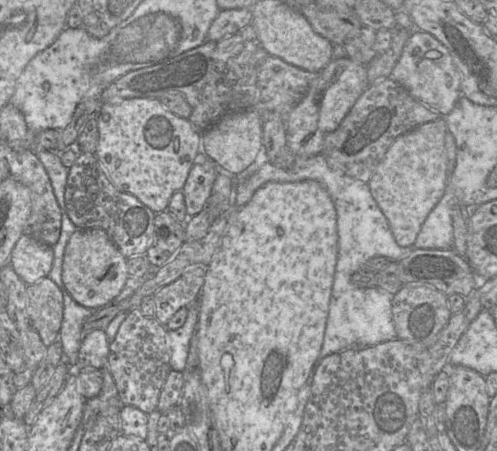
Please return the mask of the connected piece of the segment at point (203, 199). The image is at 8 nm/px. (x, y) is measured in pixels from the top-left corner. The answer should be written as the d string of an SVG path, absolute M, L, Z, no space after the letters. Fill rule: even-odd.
M201 135L196 162L191 168L182 189L188 216L195 216L205 208L207 200L211 196L211 190L217 175L224 172L205 153ZM200 154L204 154L204 156Z

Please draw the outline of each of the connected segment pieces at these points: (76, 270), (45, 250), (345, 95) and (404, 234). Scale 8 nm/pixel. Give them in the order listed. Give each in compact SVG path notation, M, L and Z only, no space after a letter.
M100 228L77 229L65 248L62 280L71 297L89 309L100 309L113 301L129 278L127 259Z
M22 235L14 246L9 264L26 285L47 277L54 260L53 247Z
M349 57L332 59L319 72L307 95L289 113L286 146L295 156L312 157L321 153L325 135L338 128L368 86L366 65L355 62Z
M440 117L436 121L424 123L399 136L390 145L368 181L371 195L387 219L396 243L401 247L407 247L414 243L428 214L445 192L447 185L447 155L444 140L447 131L446 122L443 117Z

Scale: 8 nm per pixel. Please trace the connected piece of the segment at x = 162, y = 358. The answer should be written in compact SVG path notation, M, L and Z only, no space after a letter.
M140 308L124 312L128 314L114 341L110 343L107 367L113 376L122 403L150 414L157 409L160 392L173 370L170 365L168 329L156 317L145 317Z

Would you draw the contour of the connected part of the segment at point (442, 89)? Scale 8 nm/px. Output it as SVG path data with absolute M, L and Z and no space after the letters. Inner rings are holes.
M417 29L411 32L391 78L413 98L441 116L448 115L462 95L461 77L447 48L430 33Z

